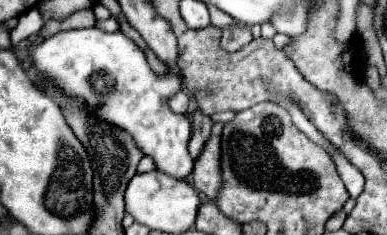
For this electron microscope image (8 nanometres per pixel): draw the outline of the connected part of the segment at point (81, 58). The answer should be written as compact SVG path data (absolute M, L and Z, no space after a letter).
M96 26L92 28L80 28L80 30L68 30L58 32L50 38L46 38L42 44L30 48L30 56L34 62L34 68L44 80L52 80L62 92L68 92L68 96L82 98L102 120L108 120L110 124L116 124L118 128L124 128L136 144L140 144L142 152L146 156L152 156L158 170L174 176L184 178L192 172L194 160L188 154L188 140L190 140L190 120L184 114L174 114L168 106L168 100L176 94L176 90L182 88L180 74L168 70L164 76L158 76L148 66L146 54L122 32L104 32Z

